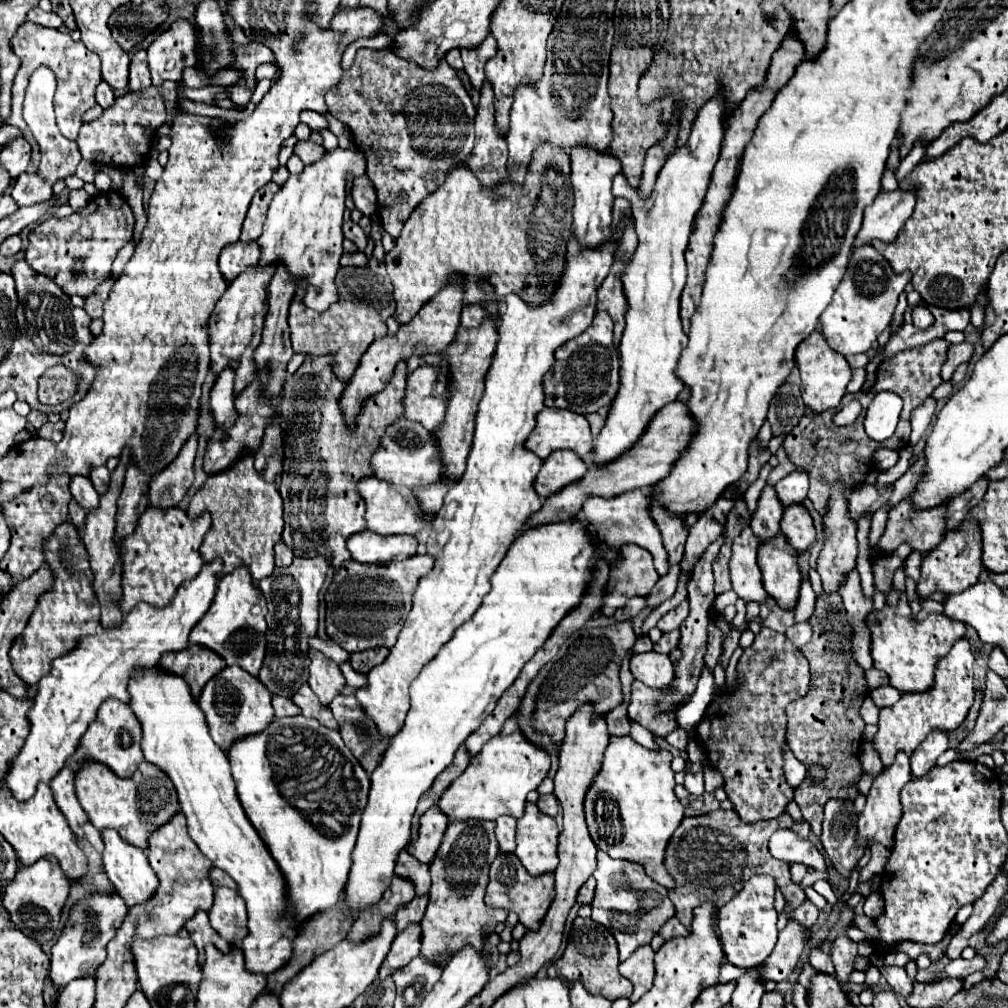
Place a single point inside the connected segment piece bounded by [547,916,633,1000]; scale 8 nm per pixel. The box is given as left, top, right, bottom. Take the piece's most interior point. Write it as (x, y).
(591, 957)

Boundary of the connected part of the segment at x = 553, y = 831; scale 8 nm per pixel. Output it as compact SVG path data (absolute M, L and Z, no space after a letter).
M527 802L525 814L517 820L517 848L521 864L529 874L539 876L557 868L557 824L543 814L535 802Z

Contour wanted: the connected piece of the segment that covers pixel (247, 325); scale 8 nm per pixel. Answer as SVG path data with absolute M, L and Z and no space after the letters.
M257 264L249 266L243 274L239 274L217 302L213 316L209 318L209 340L211 340L211 368L215 374L225 366L233 366L237 370L237 392L241 392L251 380L255 372L253 350L261 342L263 318L267 314L267 286L275 274L273 264Z

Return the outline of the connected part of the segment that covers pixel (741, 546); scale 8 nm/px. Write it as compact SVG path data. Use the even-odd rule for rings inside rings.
M749 526L733 540L733 556L729 560L733 590L745 602L763 602L767 592L761 582L761 570L757 566L759 538L749 530Z

